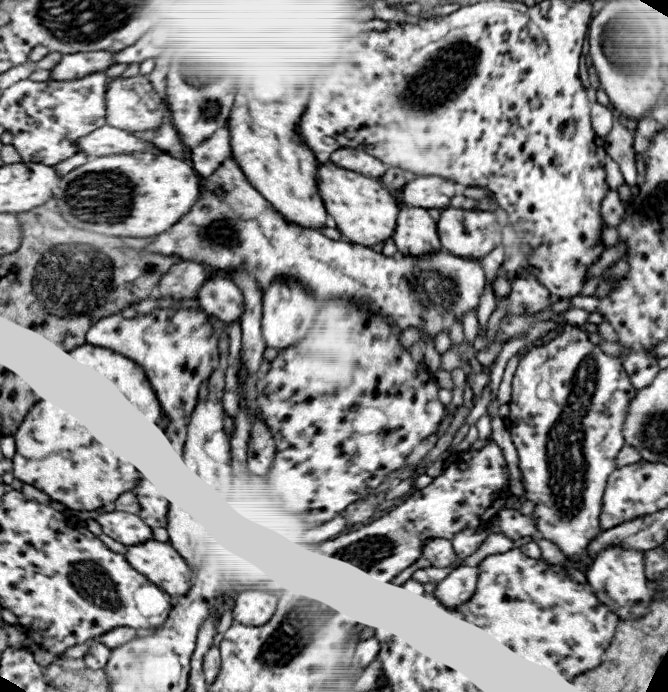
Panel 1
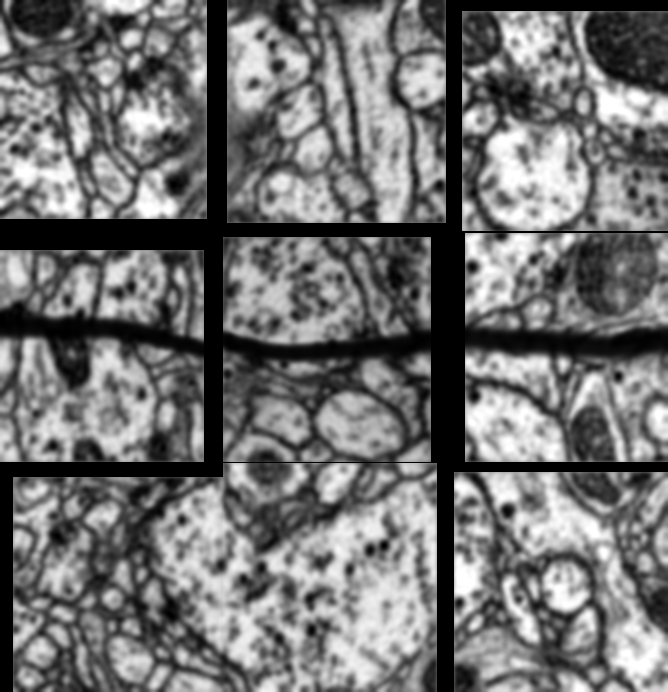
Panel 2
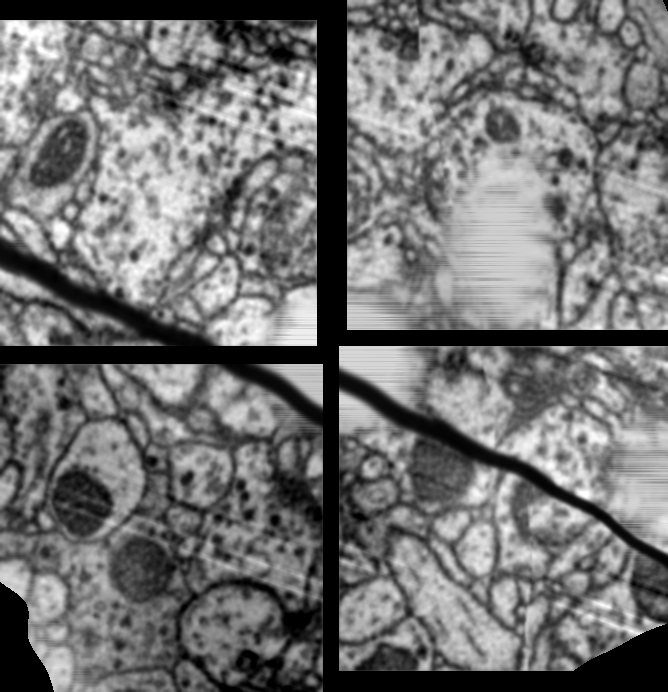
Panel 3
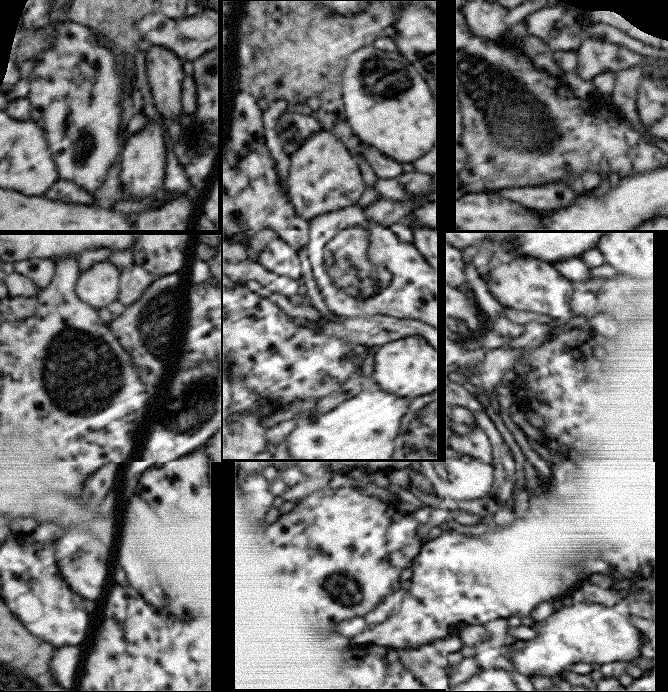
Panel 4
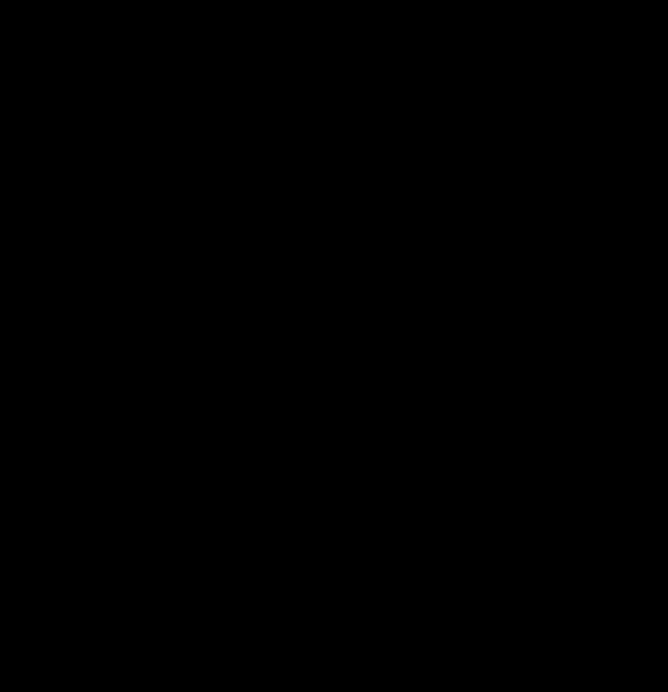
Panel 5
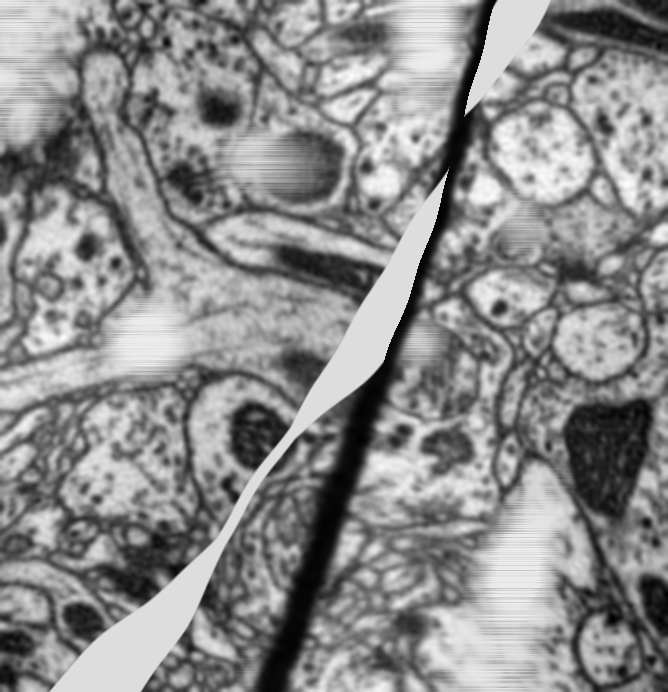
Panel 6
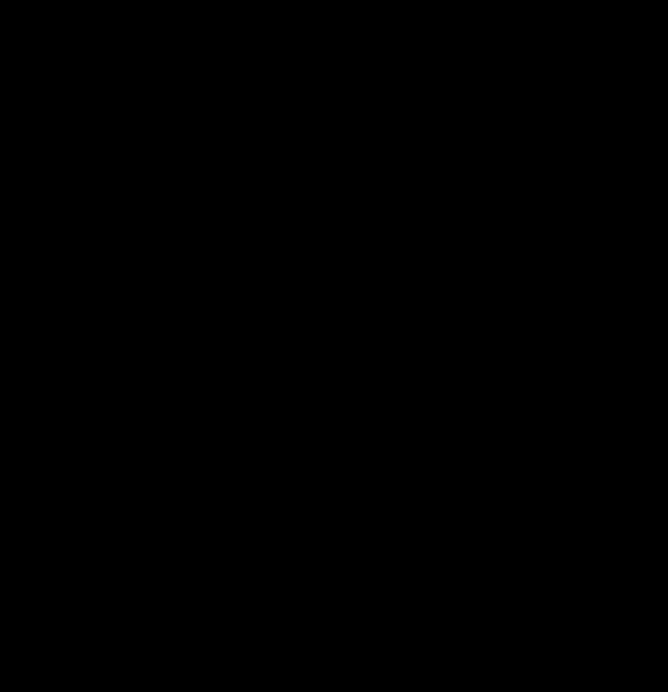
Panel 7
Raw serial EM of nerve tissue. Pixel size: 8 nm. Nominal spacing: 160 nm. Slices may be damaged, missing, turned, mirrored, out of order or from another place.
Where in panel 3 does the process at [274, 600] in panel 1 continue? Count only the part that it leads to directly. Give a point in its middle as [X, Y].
[477, 552]

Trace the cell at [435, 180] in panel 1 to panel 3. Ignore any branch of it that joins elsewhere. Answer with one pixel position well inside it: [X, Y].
[212, 292]

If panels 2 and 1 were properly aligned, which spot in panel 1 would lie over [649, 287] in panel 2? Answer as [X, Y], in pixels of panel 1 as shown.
[50, 249]

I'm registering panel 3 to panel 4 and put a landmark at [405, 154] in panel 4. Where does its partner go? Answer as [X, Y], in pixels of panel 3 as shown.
[119, 437]

